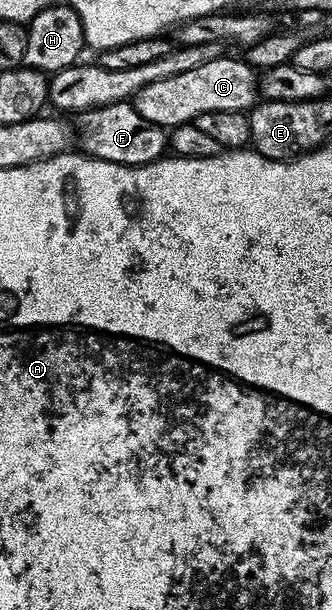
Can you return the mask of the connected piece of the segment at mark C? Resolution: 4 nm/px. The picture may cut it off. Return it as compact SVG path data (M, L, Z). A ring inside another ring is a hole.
M225 54L214 62L206 62L206 66L197 66L187 74L174 74L174 78L162 78L162 82L142 86L134 97L138 114L171 130L180 124L193 123L198 114L210 114L214 110L248 112L258 100L258 76L243 58L231 60L230 56Z

